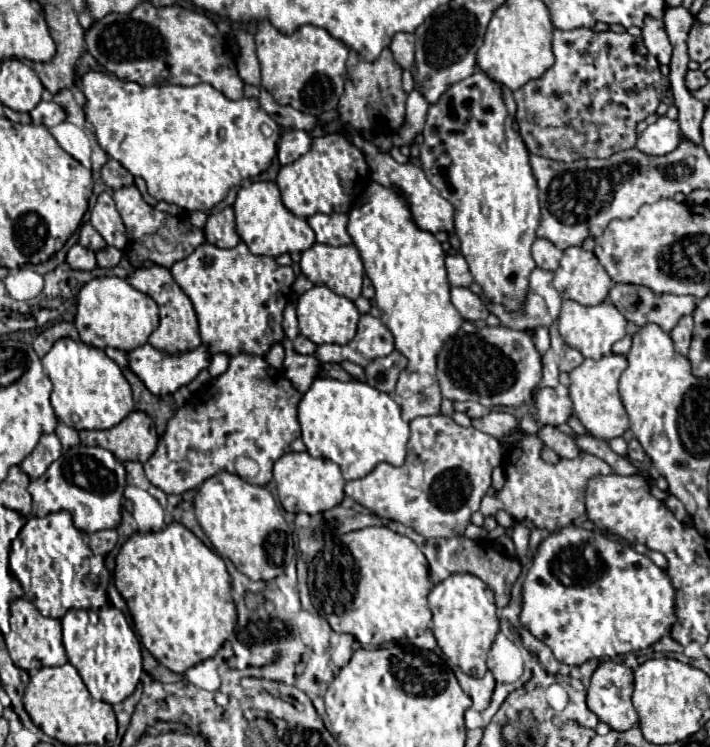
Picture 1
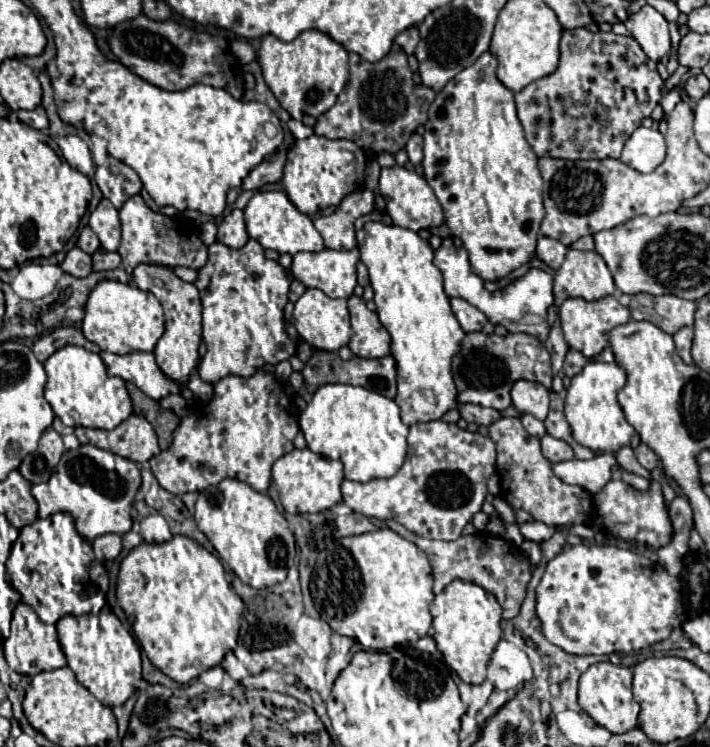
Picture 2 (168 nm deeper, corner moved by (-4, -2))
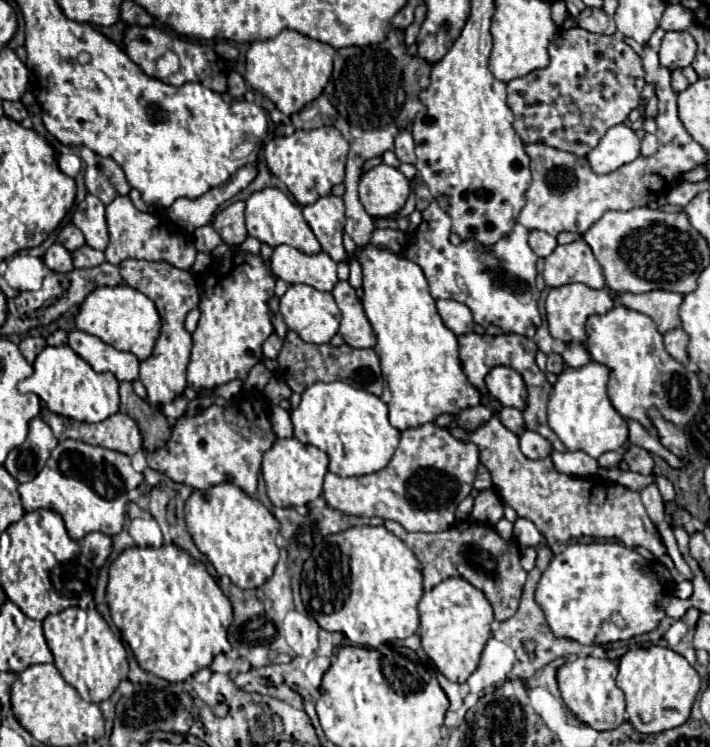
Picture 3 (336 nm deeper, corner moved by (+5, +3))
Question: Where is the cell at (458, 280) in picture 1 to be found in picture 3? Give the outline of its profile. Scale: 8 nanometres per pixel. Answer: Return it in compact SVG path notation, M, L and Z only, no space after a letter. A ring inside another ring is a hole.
M431 201L421 215L421 225L415 231L417 239L405 247L403 255L423 269L431 295L435 299L457 299L465 303L471 309L475 323L483 327L493 323L499 325L503 333L519 333L531 339L541 325L541 315L537 309L539 291L535 287L539 257L529 247L529 229L517 223L509 239L501 239L501 243L483 249L473 241L463 241L461 245L449 241L449 215L439 209L437 201Z

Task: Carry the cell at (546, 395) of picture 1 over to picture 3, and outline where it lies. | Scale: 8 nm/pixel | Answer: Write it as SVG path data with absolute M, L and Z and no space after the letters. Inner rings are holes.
M495 367L485 377L487 389L493 397L501 401L505 407L515 407L523 411L527 407L527 387L523 377L511 367Z

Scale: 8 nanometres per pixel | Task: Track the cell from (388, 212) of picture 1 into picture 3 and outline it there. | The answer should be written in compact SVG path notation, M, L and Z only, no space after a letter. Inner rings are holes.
M367 243L365 247L359 247L355 253L355 259L363 267L363 307L365 315L373 325L373 331L377 335L375 351L381 359L381 371L385 377L385 389L381 399L389 407L389 421L399 431L405 431L409 427L419 427L423 423L435 421L441 413L457 415L465 407L473 407L481 401L481 395L475 387L471 387L461 371L459 365L459 351L457 351L457 337L453 331L445 327L441 321L435 299L429 293L427 279L417 263L403 257L401 253L395 253L391 249L379 249L373 243Z

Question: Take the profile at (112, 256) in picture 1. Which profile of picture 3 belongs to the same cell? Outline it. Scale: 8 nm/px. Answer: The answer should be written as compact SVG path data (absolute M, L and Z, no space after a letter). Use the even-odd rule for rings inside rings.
M89 245L73 251L73 265L75 267L97 267L101 263L105 263L105 253L103 251L97 251Z

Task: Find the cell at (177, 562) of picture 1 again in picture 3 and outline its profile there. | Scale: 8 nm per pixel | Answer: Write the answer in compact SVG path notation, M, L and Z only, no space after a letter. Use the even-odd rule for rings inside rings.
M173 543L161 547L125 549L109 567L107 605L111 609L113 623L129 643L137 663L147 673L153 673L171 683L185 681L199 669L209 667L215 655L232 649L228 641L228 628L233 621L233 609L227 595L223 595L217 581L207 573L203 563L195 563L187 551Z

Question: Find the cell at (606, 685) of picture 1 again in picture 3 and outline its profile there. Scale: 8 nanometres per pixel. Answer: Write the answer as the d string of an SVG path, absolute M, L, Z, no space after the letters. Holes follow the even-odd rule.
M579 657L575 661L567 661L557 673L559 691L565 705L579 721L597 731L615 729L625 721L625 695L615 683L618 671L618 660Z

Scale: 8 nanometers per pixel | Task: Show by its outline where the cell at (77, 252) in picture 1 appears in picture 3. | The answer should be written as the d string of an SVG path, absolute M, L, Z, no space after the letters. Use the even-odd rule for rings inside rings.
M61 243L51 245L51 247L47 249L43 261L45 261L45 265L47 265L51 271L59 271L59 273L69 273L69 271L73 271L71 253L69 253Z

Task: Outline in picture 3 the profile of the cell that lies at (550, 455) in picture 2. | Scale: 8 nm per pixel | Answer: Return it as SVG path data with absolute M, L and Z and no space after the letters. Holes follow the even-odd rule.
M525 431L521 437L519 437L519 443L521 443L521 451L525 457L529 459L545 459L553 453L553 447L551 443L537 435L535 431Z

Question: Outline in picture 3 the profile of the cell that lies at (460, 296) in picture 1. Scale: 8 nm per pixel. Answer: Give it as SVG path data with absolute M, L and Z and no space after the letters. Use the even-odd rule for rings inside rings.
M439 299L437 301L437 311L443 319L443 323L455 333L455 335L465 335L471 333L475 327L473 315L465 303L453 301L453 299Z

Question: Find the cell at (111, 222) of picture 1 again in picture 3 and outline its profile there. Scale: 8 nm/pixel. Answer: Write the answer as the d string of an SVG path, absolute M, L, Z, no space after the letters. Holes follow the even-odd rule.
M87 195L83 203L75 207L71 221L83 231L87 245L93 249L105 251L109 233L107 233L107 219L105 219L105 205L95 195Z

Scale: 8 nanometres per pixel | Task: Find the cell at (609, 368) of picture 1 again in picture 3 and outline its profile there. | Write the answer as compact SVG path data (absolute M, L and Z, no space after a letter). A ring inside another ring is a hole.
M587 363L579 369L565 367L549 395L549 427L565 443L569 451L585 451L599 457L605 451L615 451L627 441L627 421L615 411L607 397L609 367L601 363Z

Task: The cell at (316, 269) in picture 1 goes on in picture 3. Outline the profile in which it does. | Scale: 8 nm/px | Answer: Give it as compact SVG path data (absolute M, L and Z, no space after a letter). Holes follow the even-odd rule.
M289 245L275 247L271 271L289 285L305 283L319 291L331 291L339 281L337 263L327 253L307 255Z

